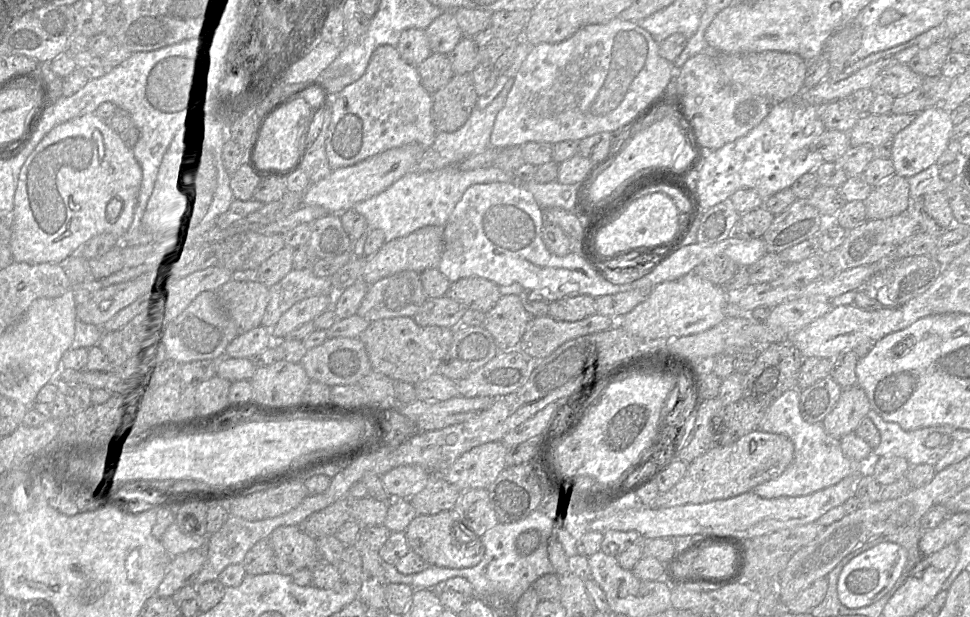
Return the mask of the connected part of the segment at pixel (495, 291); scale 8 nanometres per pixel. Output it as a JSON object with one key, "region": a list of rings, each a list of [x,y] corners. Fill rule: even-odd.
{"region":[[[472,276],[452,282],[447,294],[465,309],[488,312],[500,299],[499,286],[488,279]]]}

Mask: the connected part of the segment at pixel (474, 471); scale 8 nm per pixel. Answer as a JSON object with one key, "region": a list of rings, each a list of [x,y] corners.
{"region":[[[501,441],[481,444],[462,454],[444,477],[461,491],[486,489],[506,467],[506,453]]]}

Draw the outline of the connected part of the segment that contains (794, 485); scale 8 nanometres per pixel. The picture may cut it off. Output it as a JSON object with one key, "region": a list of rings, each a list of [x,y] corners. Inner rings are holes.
{"region":[[[790,389],[774,401],[767,408],[759,428],[765,432],[785,435],[794,445],[794,458],[787,469],[779,477],[752,490],[761,498],[806,496],[835,485],[850,474],[861,473],[867,465],[853,462],[846,457],[842,452],[840,439],[830,436],[822,424],[810,424],[802,418],[798,389]]]}

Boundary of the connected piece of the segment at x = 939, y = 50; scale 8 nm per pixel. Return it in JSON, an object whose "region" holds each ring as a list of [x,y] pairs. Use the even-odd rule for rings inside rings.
{"region":[[[952,39],[941,40],[930,47],[919,51],[908,62],[908,67],[924,78],[941,75],[942,65],[951,51],[951,40]]]}

